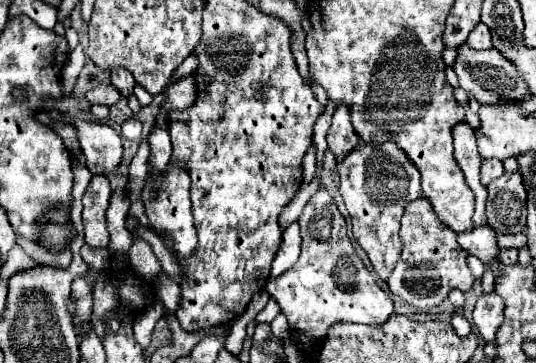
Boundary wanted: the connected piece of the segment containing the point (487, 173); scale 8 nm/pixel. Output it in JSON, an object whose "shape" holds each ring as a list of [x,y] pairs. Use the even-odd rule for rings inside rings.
{"shape":[[[484,160],[482,162],[482,184],[488,186],[488,182],[492,182],[494,178],[500,178],[500,174],[504,174],[504,164],[500,160]]]}

